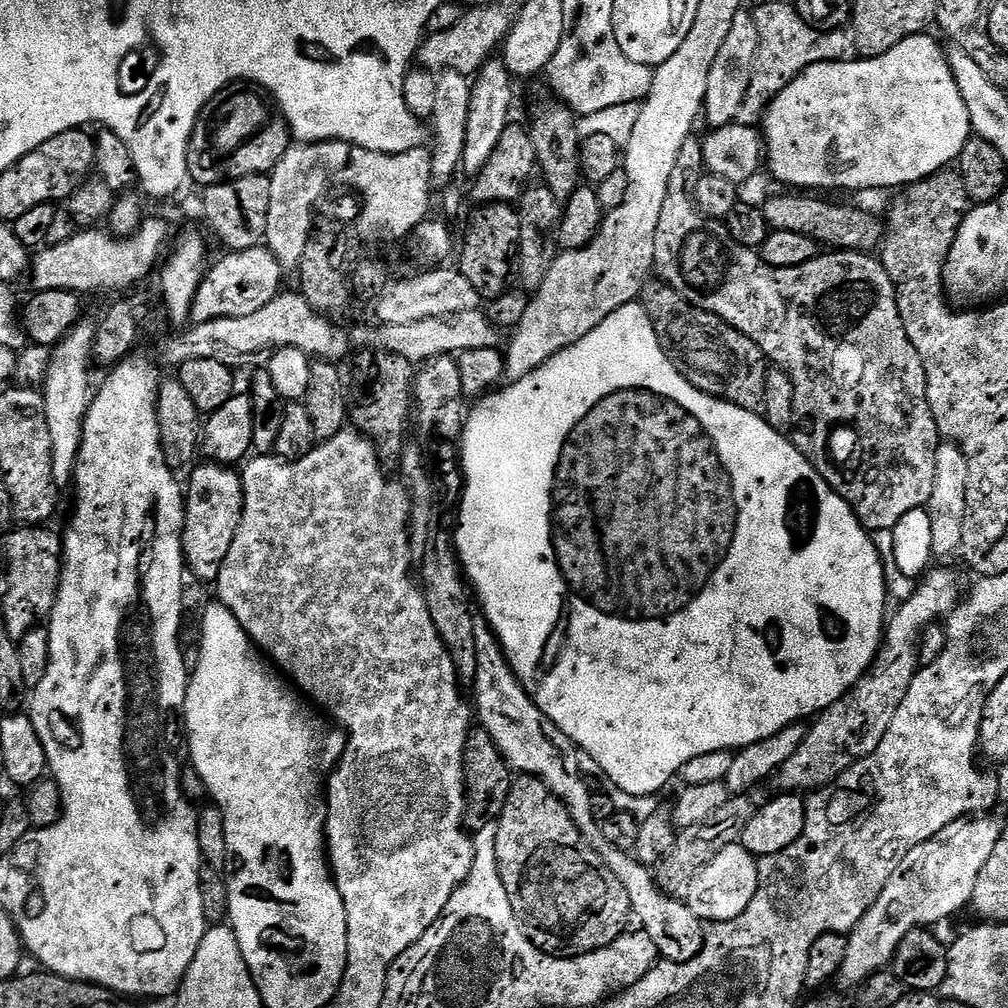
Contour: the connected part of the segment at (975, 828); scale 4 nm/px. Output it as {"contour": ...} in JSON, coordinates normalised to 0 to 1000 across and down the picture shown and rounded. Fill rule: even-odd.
{"contour":[[[968,808],[963,812],[947,813],[919,835],[907,839],[907,843],[903,843],[903,847],[899,847],[899,851],[891,855],[891,863],[883,867],[883,875],[879,875],[875,887],[871,887],[867,899],[863,899],[863,903],[859,903],[857,910],[840,926],[839,952],[833,958],[832,974],[848,978],[863,966],[880,961],[884,957],[889,939],[903,923],[929,919],[925,917],[933,917],[936,913],[942,912],[947,905],[959,902],[964,895],[966,875],[970,875],[974,859],[978,859],[978,854],[986,844],[993,820],[993,814],[988,814],[984,808]]]}

